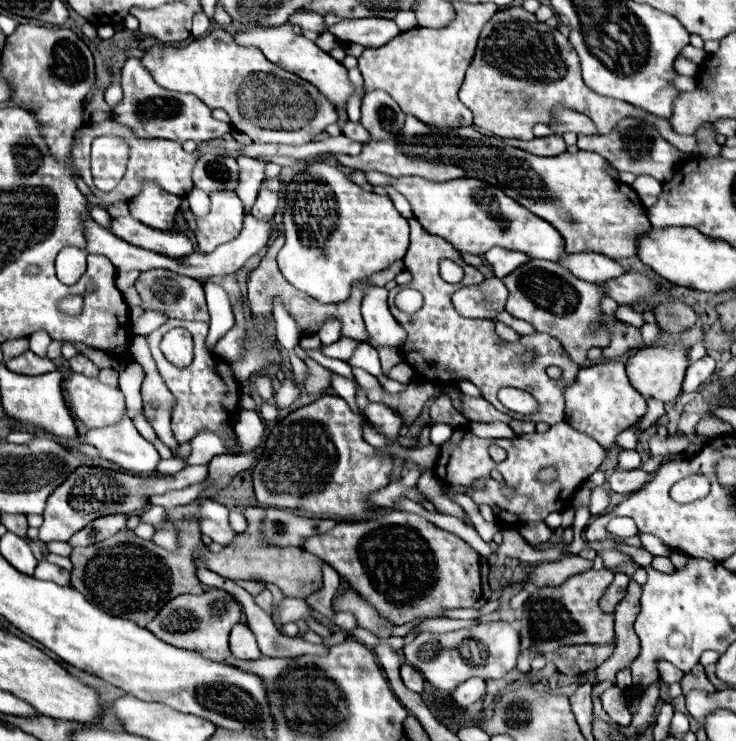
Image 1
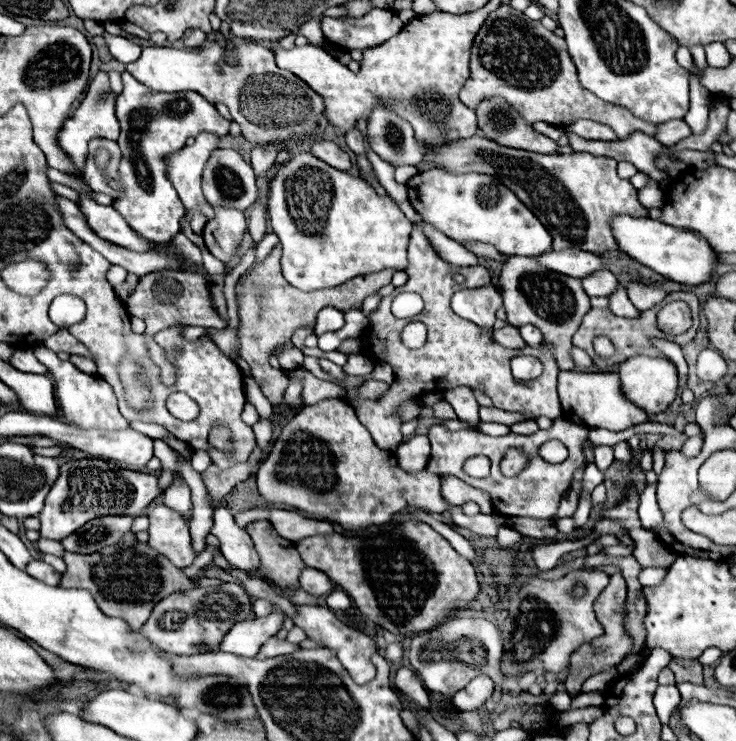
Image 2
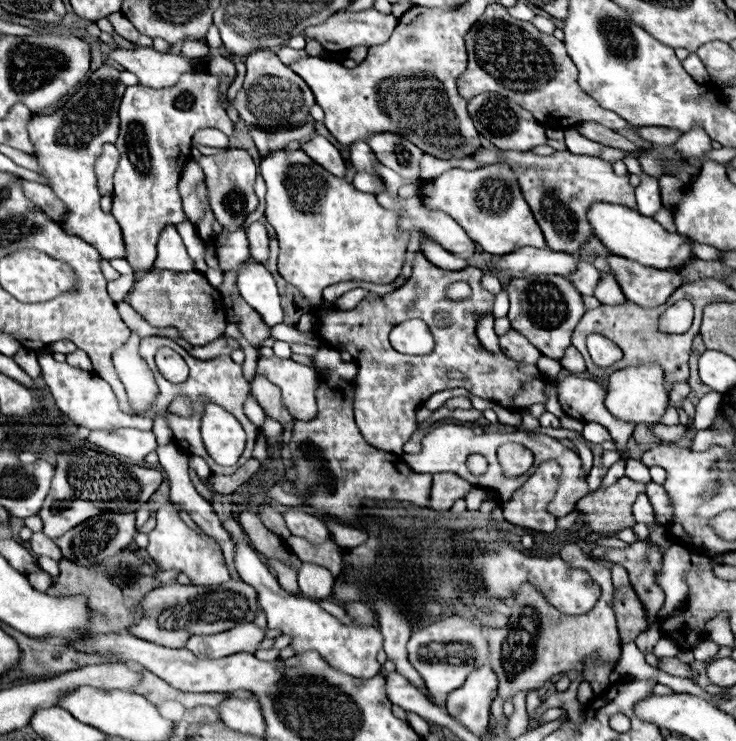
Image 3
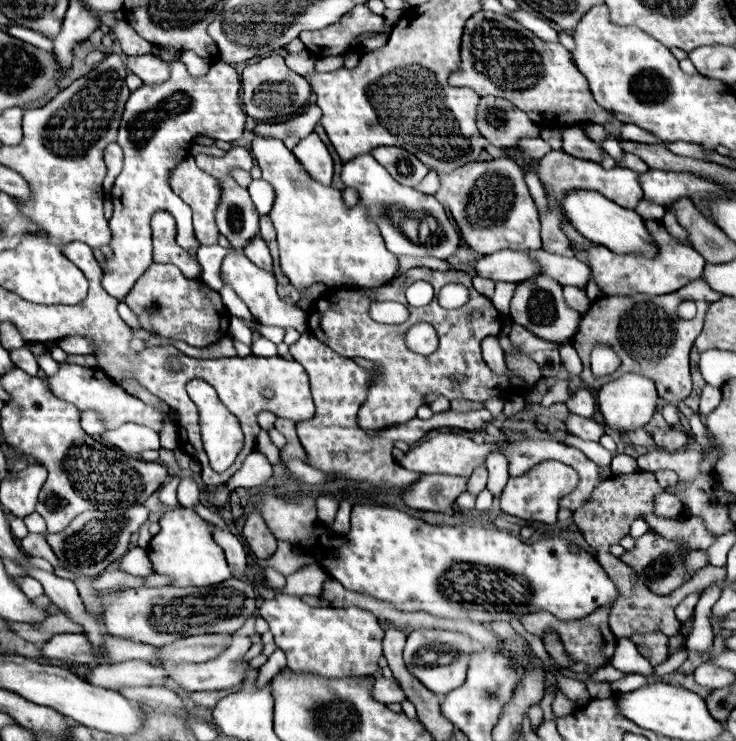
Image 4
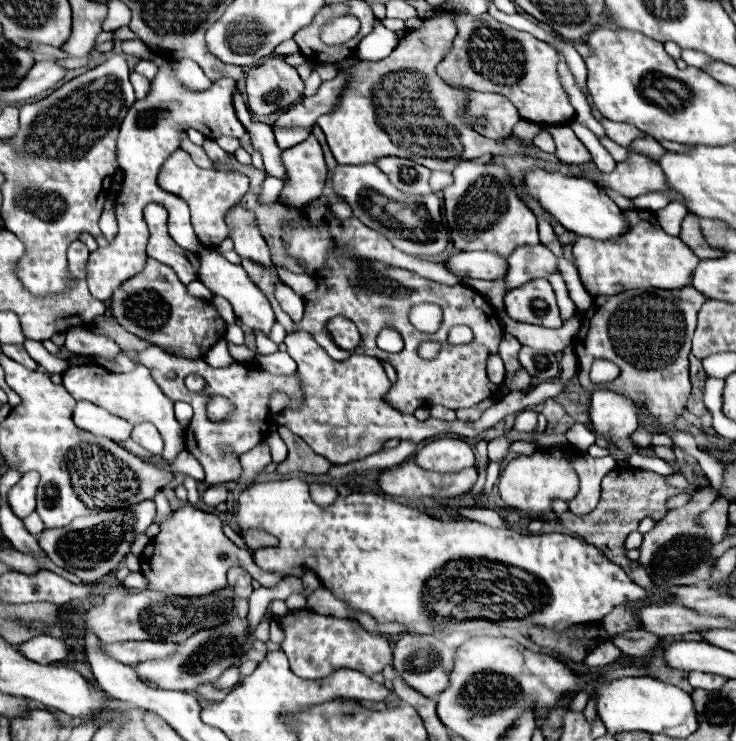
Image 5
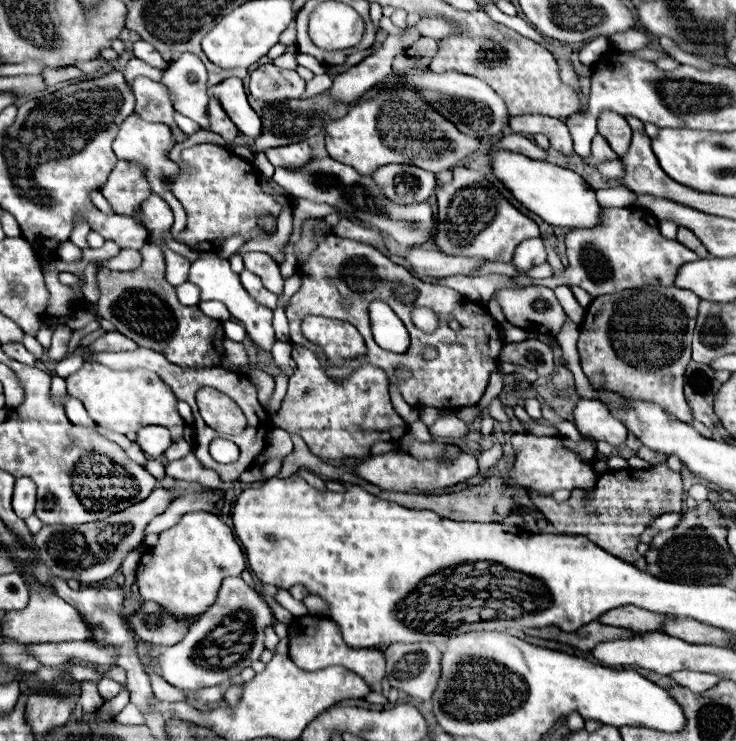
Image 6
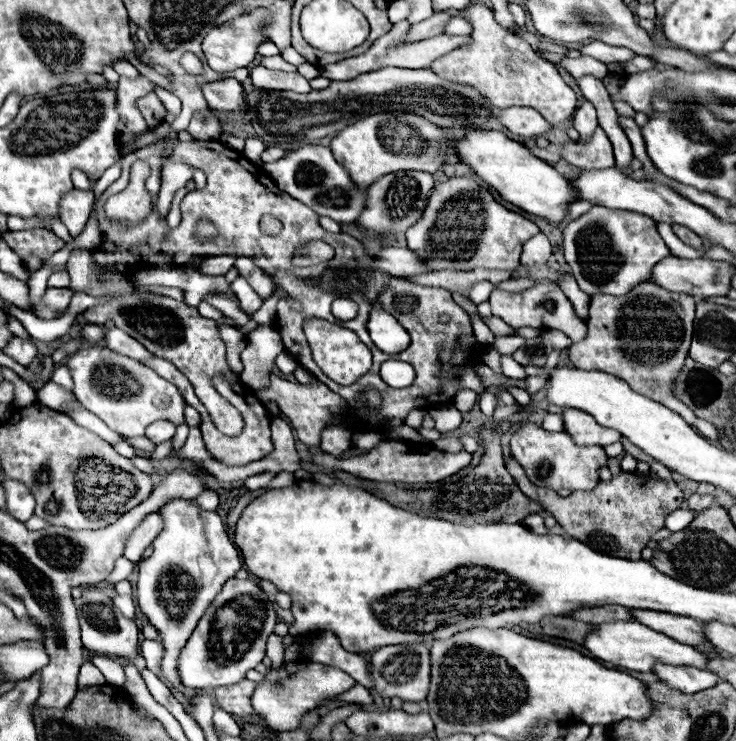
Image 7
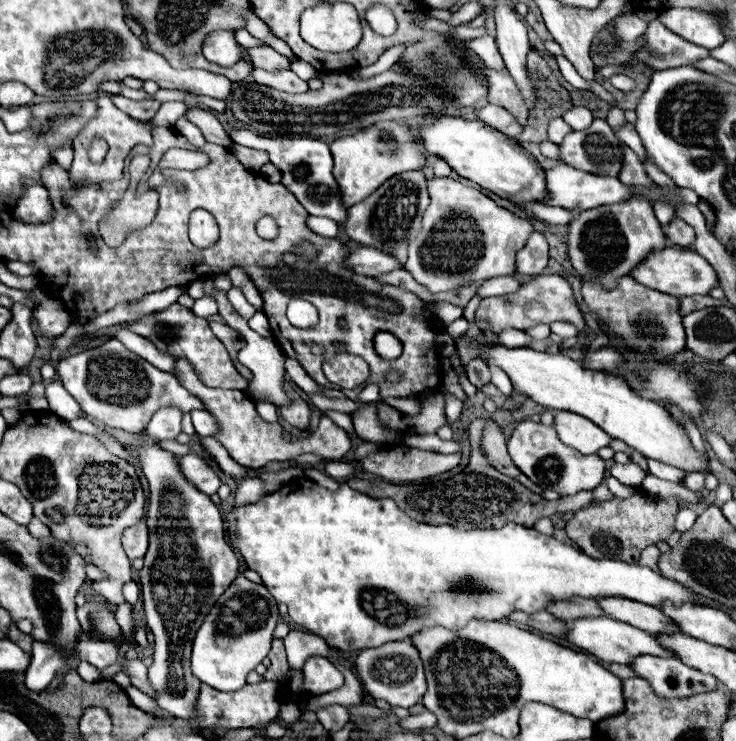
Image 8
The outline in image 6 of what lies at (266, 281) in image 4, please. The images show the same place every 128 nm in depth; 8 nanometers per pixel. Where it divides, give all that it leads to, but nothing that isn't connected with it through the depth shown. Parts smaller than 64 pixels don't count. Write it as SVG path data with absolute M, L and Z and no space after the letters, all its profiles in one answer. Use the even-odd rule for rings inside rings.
M200 252L200 258L198 258L196 262L192 262L190 278L188 278L188 280L194 282L194 284L200 288L202 300L222 300L222 302L228 306L230 314L232 314L236 320L244 322L244 328L246 328L248 336L252 338L252 342L254 342L258 348L270 352L272 344L276 342L276 338L274 338L274 328L272 328L272 316L274 316L274 312L272 312L270 308L258 304L258 302L244 290L244 286L240 284L240 276L238 276L236 272L232 272L228 260L220 258L220 256L214 254L214 252Z

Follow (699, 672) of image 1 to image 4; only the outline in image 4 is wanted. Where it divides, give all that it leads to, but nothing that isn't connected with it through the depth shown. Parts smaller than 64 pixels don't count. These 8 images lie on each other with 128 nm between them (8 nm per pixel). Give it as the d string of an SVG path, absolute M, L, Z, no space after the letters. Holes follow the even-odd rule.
M660 630L650 634L634 634L632 640L636 642L640 654L648 658L654 666L660 666L668 660L668 648L666 648L668 636L664 636Z

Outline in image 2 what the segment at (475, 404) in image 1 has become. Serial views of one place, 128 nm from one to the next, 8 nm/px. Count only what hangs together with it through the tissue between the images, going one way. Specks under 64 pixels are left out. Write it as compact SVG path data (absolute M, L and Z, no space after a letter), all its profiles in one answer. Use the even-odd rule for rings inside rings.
M480 406L480 420L482 420L482 422L500 422L500 424L512 426L514 422L522 422L522 420L526 420L526 418L524 418L522 414L512 414L512 412L506 412L506 410Z

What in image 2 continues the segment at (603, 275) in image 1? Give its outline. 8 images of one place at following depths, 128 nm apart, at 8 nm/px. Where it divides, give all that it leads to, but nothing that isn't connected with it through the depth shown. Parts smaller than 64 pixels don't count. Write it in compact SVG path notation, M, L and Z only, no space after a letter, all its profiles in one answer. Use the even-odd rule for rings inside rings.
M568 248L562 252L546 252L536 258L544 268L566 274L570 278L586 278L598 270L604 270L606 266L602 264L600 256L576 248Z

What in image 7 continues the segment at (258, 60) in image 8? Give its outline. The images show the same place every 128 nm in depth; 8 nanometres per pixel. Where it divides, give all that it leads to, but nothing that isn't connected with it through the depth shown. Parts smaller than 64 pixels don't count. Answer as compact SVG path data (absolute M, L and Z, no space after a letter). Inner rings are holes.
M282 56L262 58L262 66L268 66L270 70L288 70L288 72L296 72L296 66L292 66L290 62L286 62Z

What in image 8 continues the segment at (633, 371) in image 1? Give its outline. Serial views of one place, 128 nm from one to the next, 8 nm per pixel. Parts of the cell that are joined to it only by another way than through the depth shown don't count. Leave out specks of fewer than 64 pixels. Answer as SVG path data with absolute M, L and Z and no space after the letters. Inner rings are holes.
M558 410L554 412L554 420L554 428L560 440L582 454L596 454L600 448L612 442L612 436L608 436L600 426L580 414Z

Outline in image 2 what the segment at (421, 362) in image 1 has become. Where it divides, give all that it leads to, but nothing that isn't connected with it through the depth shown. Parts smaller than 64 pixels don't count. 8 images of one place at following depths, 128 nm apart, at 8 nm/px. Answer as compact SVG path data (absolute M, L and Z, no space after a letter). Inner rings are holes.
M414 226L412 236L410 236L410 246L408 246L408 266L404 272L408 274L408 282L404 286L396 288L390 296L382 298L376 314L372 314L372 328L364 330L360 336L362 354L372 354L372 356L380 358L380 362L390 364L394 370L394 380L390 384L390 390L380 400L376 400L376 402L364 400L364 402L358 402L354 406L358 420L370 430L374 442L380 448L396 450L398 444L402 442L400 418L396 416L396 408L400 402L414 400L426 392L446 390L446 388L454 388L454 386L480 388L482 392L486 392L492 398L496 408L508 410L508 412L520 412L520 414L526 414L528 418L534 418L534 420L538 416L548 416L552 420L562 416L562 406L560 406L560 398L556 392L558 364L556 364L548 344L542 342L540 346L528 346L528 352L504 348L498 342L494 342L492 332L486 332L468 320L462 320L460 316L456 316L452 312L450 296L456 290L480 288L490 283L490 274L484 266L458 268L458 266L444 262L436 254L436 250L432 248L432 244L424 236L424 232L418 226ZM454 272L464 274L466 280L461 284L454 282L454 278L452 278ZM398 292L418 292L424 298L424 310L414 318L406 318L406 320L394 318L390 312L390 304ZM410 322L422 322L428 328L428 340L422 348L410 350L400 340L400 330ZM520 354L538 356L544 362L544 372L540 378L524 382L524 380L516 380L512 376L510 358L520 356Z

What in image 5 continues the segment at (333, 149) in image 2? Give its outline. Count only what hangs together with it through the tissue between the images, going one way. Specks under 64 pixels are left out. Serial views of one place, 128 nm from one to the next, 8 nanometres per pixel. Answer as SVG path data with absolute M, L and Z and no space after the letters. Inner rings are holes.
M308 136L304 142L284 150L282 162L284 162L284 168L286 168L286 174L288 174L288 186L284 186L284 190L280 192L278 202L288 200L290 204L302 204L302 202L308 202L308 200L322 194L324 184L326 184L326 176L328 176L328 168L326 168L326 162L324 162L322 146L318 144L318 140L314 136Z

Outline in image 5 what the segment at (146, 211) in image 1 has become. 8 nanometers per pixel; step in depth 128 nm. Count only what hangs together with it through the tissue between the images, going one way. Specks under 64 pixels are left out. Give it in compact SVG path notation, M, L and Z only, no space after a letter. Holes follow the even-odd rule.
M164 62L158 68L158 74L150 82L150 92L146 98L136 100L132 108L128 110L126 118L120 126L118 136L118 162L124 172L124 180L120 186L120 192L116 196L116 222L118 232L108 248L98 248L96 252L90 252L88 260L88 288L94 298L108 300L112 298L114 290L118 290L126 280L134 278L144 270L146 264L146 244L148 244L148 226L144 222L144 208L146 204L162 204L170 212L170 234L174 234L174 240L190 250L198 252L202 244L198 242L192 222L190 222L190 208L188 204L162 190L158 186L158 172L162 164L170 158L172 152L180 148L180 134L188 128L200 130L206 138L242 138L246 134L246 128L236 118L234 110L234 92L236 92L236 80L230 76L218 78L212 82L208 90L194 92L182 86L174 72L174 62Z

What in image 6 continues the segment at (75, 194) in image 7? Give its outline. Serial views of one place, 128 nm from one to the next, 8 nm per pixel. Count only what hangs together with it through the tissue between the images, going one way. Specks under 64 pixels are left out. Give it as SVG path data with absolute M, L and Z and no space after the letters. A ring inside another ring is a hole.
M78 218L78 220L76 220L76 226L74 226L74 230L72 230L70 242L74 242L74 244L80 246L80 248L88 248L88 240L86 240L88 232L90 232L90 226L88 226L82 218Z

